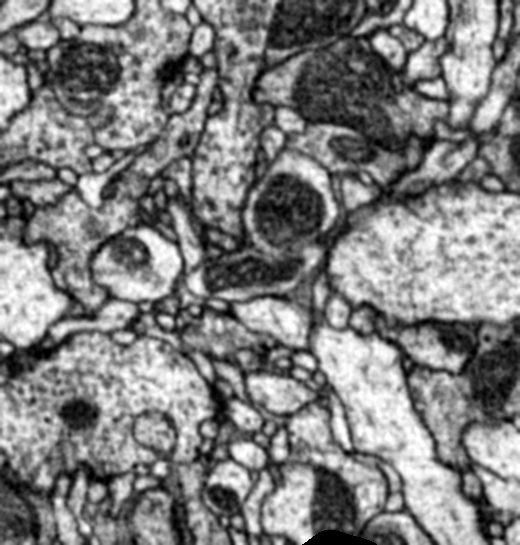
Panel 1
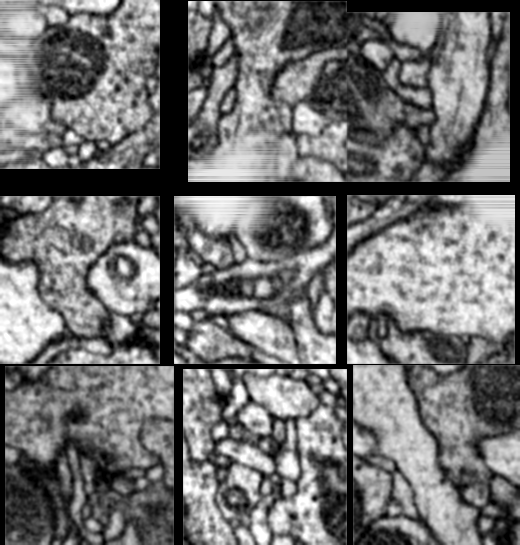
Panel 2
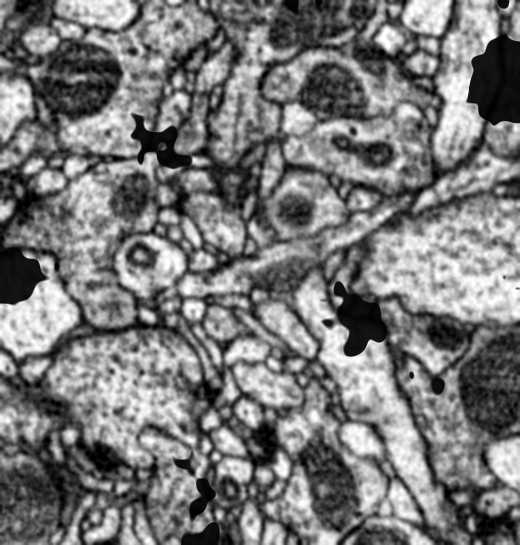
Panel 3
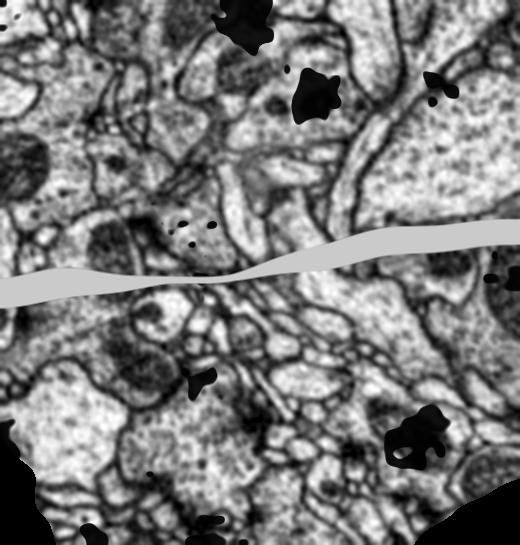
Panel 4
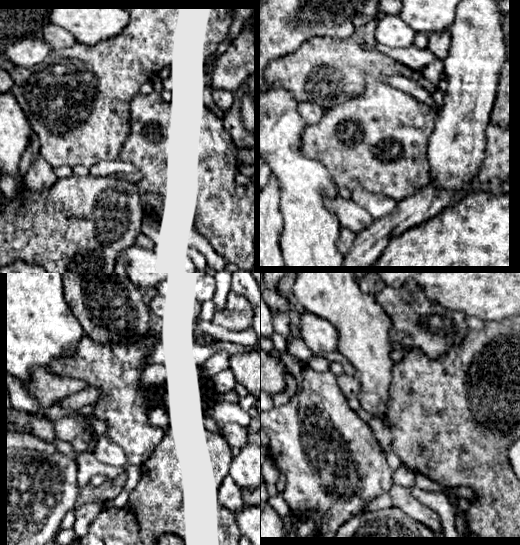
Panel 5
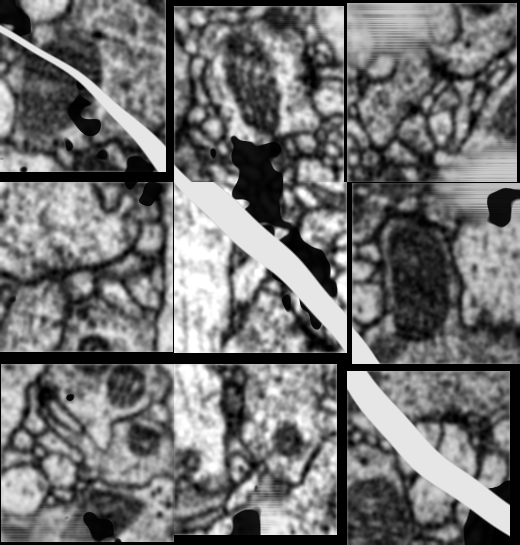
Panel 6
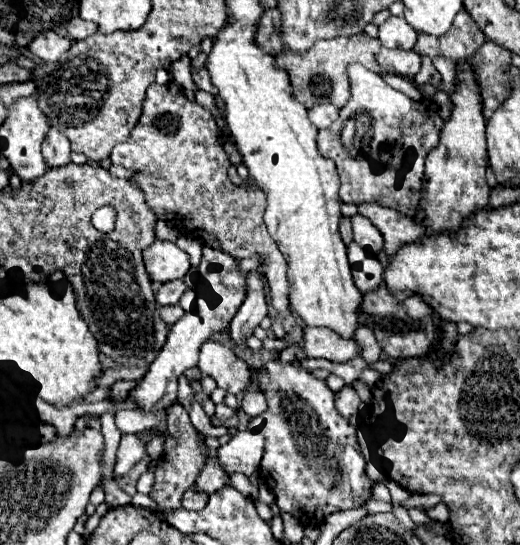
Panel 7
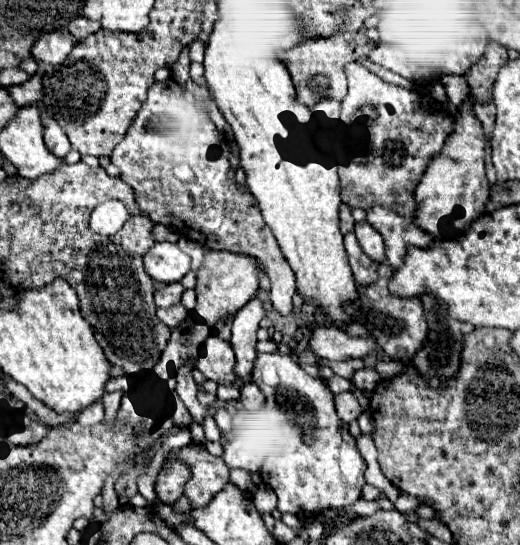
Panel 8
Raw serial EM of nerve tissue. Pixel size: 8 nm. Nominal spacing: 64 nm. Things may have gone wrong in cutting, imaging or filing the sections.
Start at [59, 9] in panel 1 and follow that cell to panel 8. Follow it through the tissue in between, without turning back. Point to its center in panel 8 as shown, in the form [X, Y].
[118, 7]

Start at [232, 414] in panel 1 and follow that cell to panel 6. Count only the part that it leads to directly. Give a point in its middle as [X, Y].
[305, 143]

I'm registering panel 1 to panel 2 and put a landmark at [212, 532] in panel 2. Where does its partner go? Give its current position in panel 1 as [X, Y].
[203, 527]

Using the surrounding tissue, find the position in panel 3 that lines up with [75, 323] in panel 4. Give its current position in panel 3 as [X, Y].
[75, 227]

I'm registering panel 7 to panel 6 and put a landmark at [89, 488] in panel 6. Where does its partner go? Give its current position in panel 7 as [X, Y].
[363, 27]

